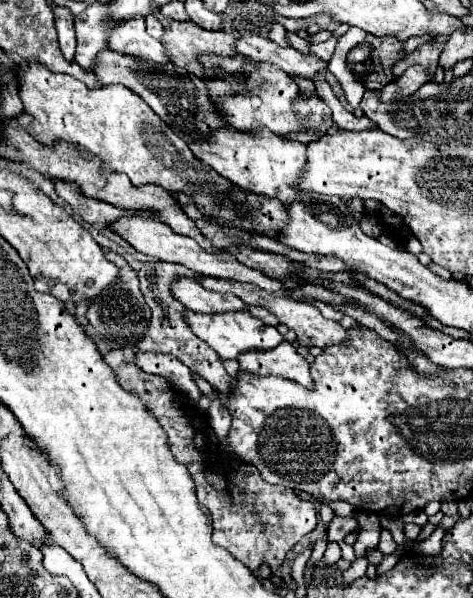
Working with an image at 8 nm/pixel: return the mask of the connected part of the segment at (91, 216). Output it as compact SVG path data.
M55 180L55 190L71 206L71 210L77 216L81 216L85 222L89 222L89 224L109 226L111 222L115 222L117 218L123 218L123 216L143 216L143 218L159 220L157 214L153 214L153 210L151 212L149 210L125 210L125 208L117 208L117 206L107 204L107 202L101 202L101 200L87 198L71 182Z

